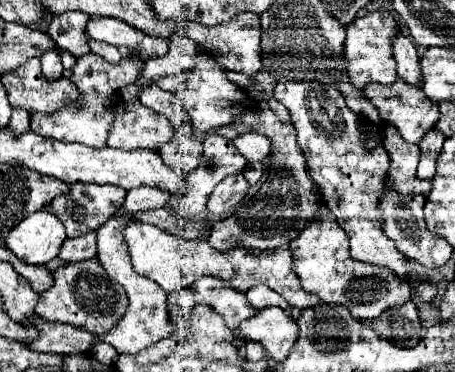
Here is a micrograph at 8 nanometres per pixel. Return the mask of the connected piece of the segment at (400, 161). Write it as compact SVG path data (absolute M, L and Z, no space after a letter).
M385 126L385 134L387 138L383 140L383 146L391 160L387 170L387 184L391 184L395 192L401 192L401 196L421 194L427 198L427 192L431 192L431 180L419 180L415 174L419 162L417 144L405 142L391 126Z

